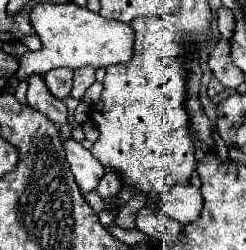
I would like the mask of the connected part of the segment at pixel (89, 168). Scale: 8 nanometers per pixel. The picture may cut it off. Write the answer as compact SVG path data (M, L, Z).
M75 139L63 141L63 147L65 147L65 155L67 155L67 161L71 165L71 173L77 179L79 189L93 191L97 187L97 183L101 181L105 169L99 165L99 161L95 161L91 151L87 151Z

